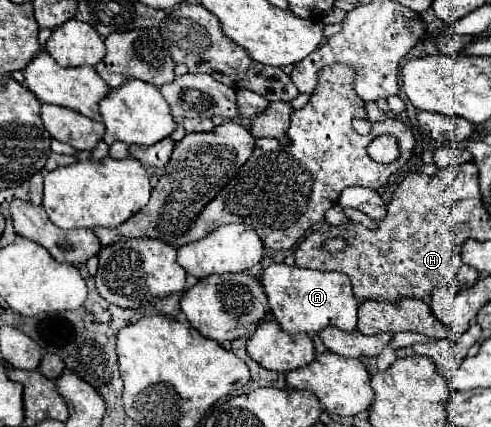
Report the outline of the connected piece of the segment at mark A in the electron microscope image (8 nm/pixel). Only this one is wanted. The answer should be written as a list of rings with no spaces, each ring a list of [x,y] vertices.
[[[272,263],[262,273],[262,287],[276,323],[288,335],[316,334],[330,325],[342,331],[356,329],[358,305],[350,279],[346,279],[344,273],[340,275],[338,272],[310,271],[302,267],[290,267],[286,263]]]

